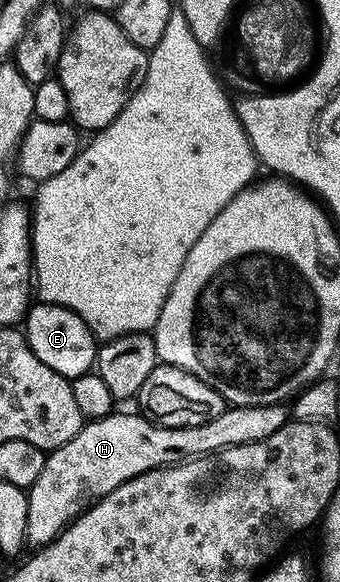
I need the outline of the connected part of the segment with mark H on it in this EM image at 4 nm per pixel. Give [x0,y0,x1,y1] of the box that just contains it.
[28,405,290,550]

